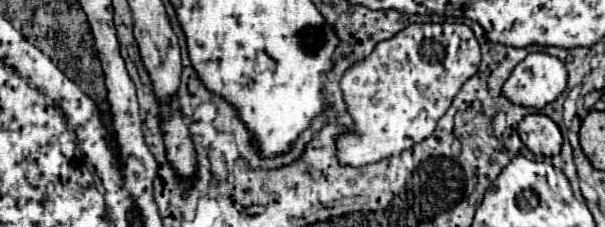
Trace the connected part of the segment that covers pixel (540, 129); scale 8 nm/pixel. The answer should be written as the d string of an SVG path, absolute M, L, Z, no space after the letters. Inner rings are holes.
M529 114L517 126L523 144L541 156L555 156L561 152L563 136L557 124L545 114Z

